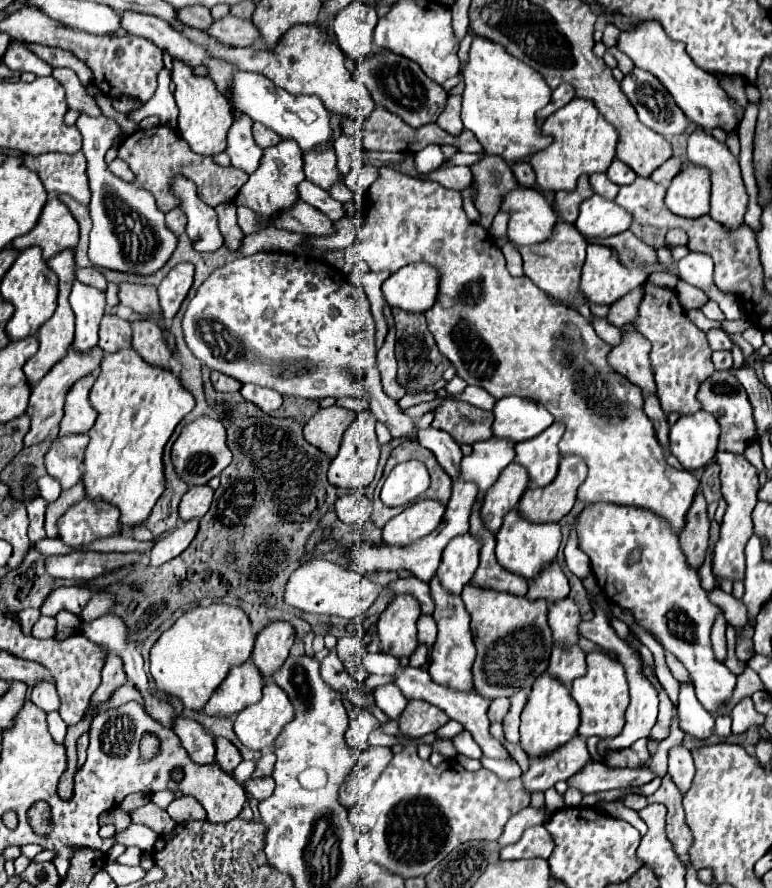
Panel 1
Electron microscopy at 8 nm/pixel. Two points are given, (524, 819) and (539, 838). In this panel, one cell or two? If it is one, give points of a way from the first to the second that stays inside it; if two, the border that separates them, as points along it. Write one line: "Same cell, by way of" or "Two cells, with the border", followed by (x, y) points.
Two cells, with the border (502, 847), (517, 842), (517, 840), (519, 840), (519, 838), (522, 836), (522, 833), (527, 828), (532, 828), (533, 826), (538, 825), (544, 825)

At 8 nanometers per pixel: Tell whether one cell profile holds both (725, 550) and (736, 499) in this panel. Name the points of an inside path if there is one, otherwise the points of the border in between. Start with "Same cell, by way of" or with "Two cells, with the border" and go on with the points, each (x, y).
Same cell, by way of (733, 525)

